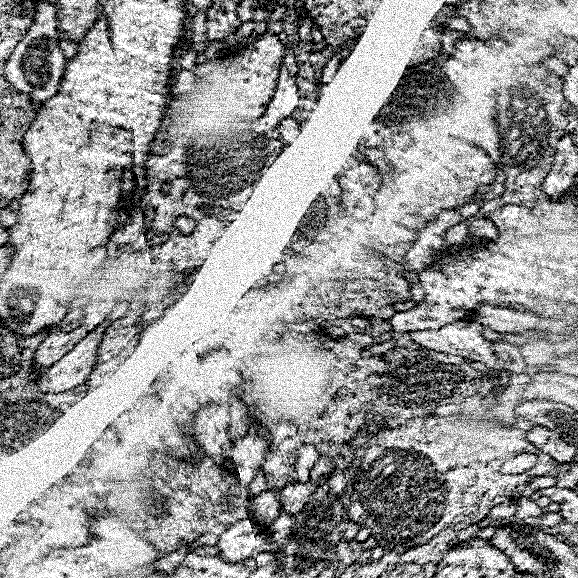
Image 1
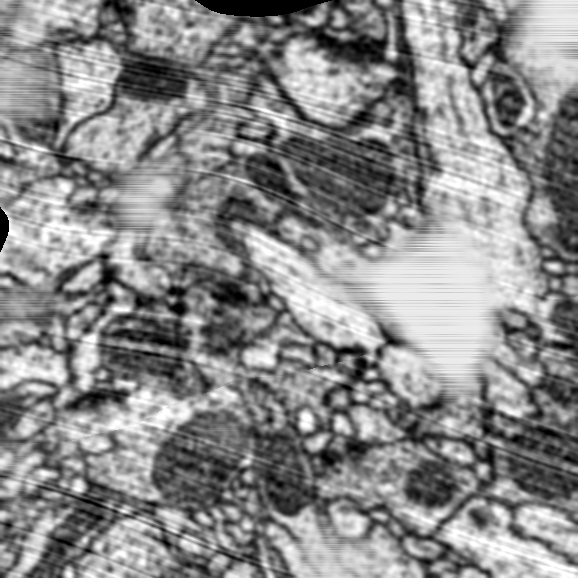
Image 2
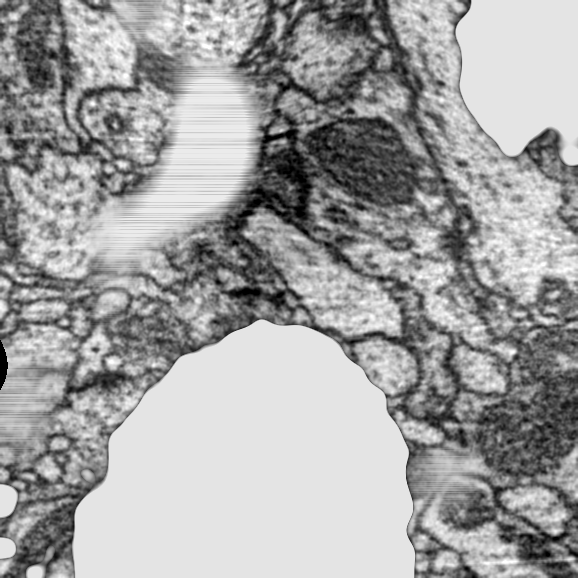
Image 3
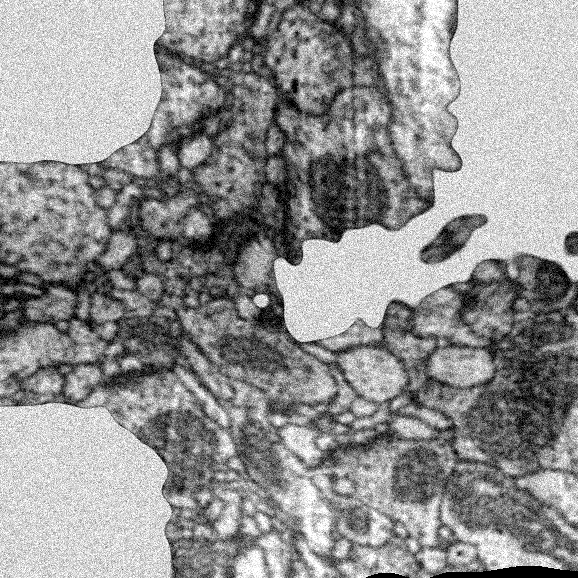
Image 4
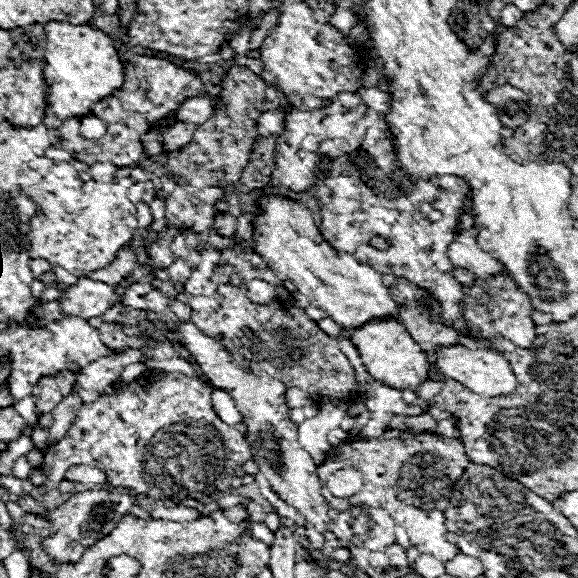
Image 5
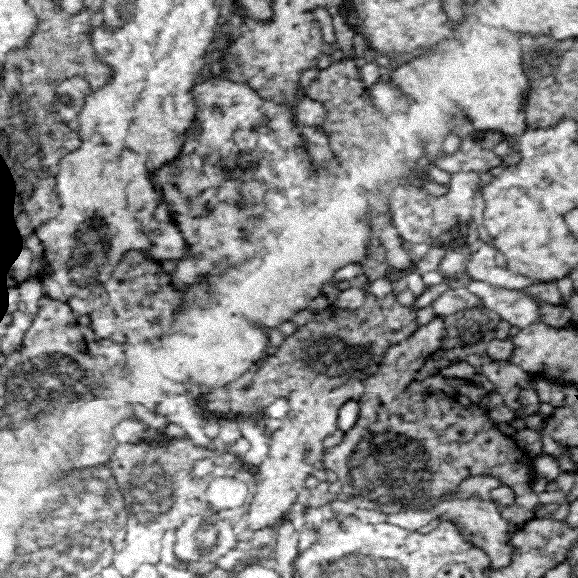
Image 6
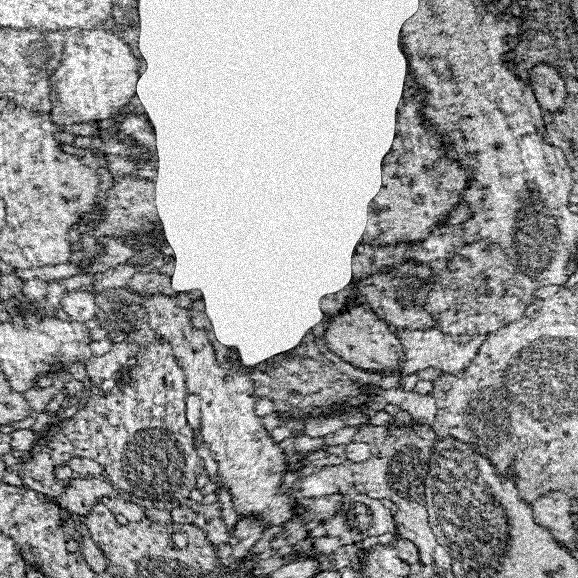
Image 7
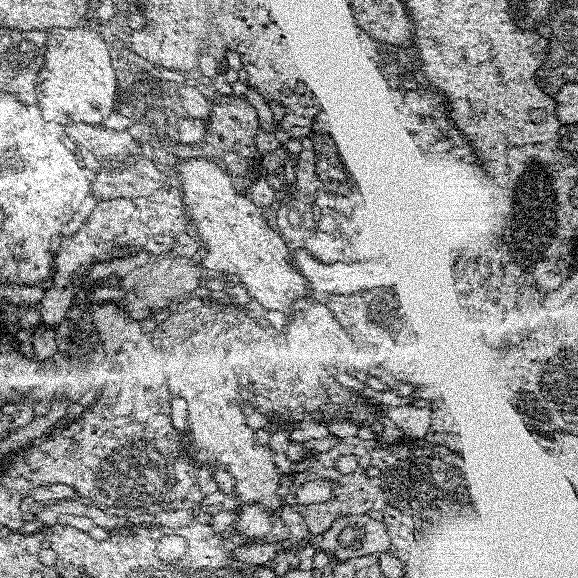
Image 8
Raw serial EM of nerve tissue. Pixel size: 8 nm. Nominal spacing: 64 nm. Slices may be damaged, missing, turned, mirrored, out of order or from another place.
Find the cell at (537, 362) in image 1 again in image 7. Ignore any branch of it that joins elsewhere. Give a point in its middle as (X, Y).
(99, 349)

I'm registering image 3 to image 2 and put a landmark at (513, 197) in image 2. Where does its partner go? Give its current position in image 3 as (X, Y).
(547, 198)

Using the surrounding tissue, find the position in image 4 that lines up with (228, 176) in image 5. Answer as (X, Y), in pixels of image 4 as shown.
(246, 199)

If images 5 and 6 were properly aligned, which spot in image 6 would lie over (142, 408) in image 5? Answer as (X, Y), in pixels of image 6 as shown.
(429, 417)

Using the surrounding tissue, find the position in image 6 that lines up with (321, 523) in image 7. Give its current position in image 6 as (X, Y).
(233, 537)

